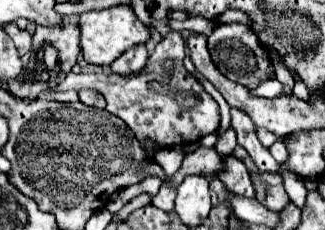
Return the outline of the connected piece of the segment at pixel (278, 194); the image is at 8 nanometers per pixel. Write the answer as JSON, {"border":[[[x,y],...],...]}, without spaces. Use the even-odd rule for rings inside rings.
{"border":[[[237,146],[231,154],[237,156],[237,158],[241,158],[245,162],[247,170],[251,172],[251,182],[255,186],[255,200],[263,202],[269,210],[279,212],[289,202],[289,196],[287,196],[287,192],[283,188],[281,176],[279,174],[271,174],[271,172],[259,174],[259,168],[255,166],[255,162],[247,154],[247,150],[243,150],[241,146]]]}

